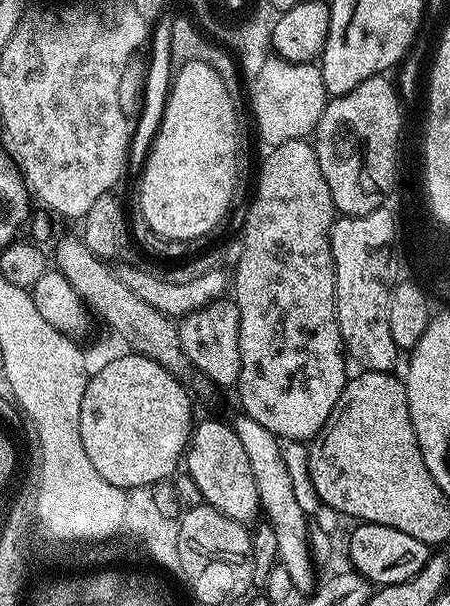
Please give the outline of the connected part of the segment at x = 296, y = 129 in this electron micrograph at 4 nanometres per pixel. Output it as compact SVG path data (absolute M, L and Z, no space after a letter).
M269 58L261 72L256 73L257 85L253 88L253 116L257 119L257 132L266 140L266 145L276 146L308 137L314 131L327 103L320 67L312 64L292 64L280 58Z

